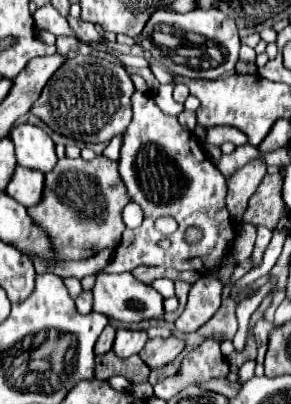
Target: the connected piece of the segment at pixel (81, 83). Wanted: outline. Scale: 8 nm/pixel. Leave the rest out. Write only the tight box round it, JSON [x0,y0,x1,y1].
[32,56,134,142]

